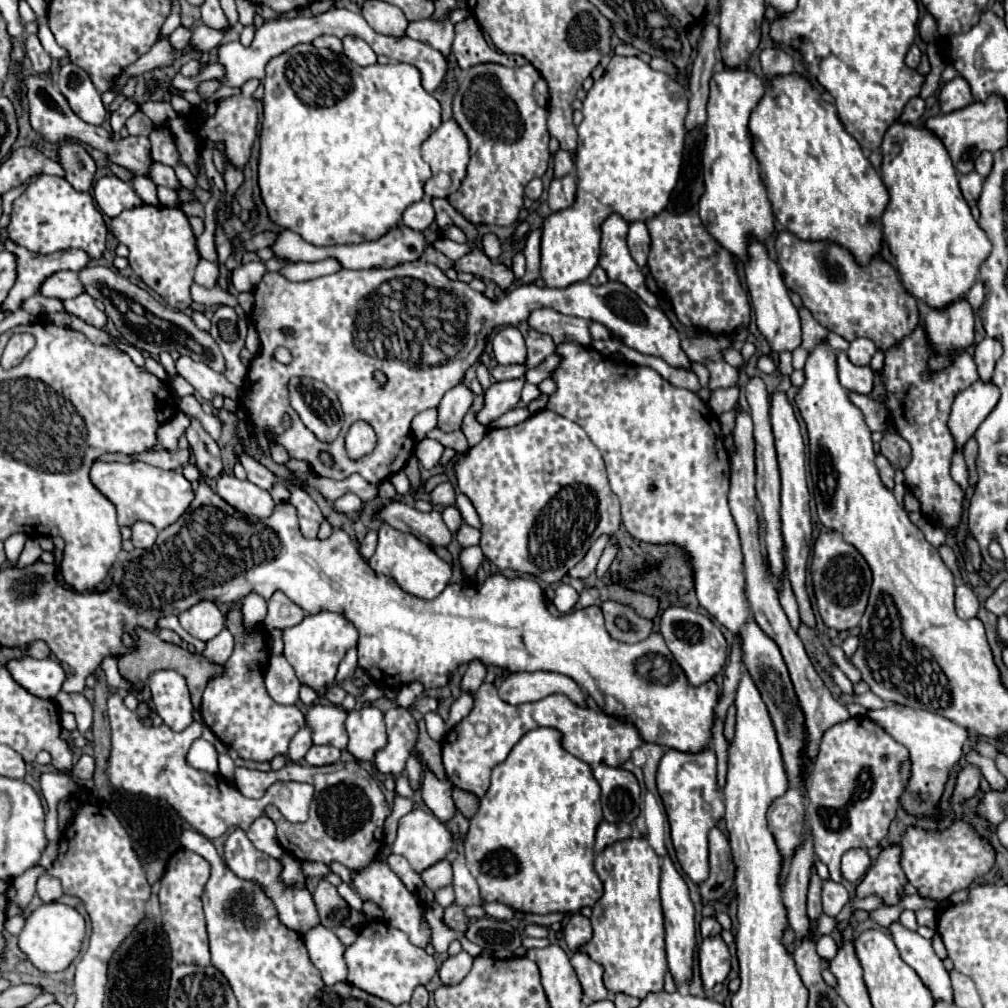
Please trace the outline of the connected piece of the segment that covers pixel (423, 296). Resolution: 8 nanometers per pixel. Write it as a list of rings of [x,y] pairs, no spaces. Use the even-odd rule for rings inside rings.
[[[419,260],[417,264],[401,264],[401,268],[373,268],[373,270],[339,270],[329,276],[321,276],[309,282],[289,282],[279,272],[265,274],[261,282],[257,284],[255,292],[255,328],[259,332],[261,340],[261,352],[257,358],[253,358],[249,366],[249,384],[239,400],[241,408],[247,410],[249,422],[257,432],[259,446],[265,454],[269,454],[267,448],[267,434],[265,430],[271,430],[281,424],[283,416],[289,414],[291,426],[273,438],[273,442],[281,444],[291,458],[299,458],[311,464],[311,468],[325,478],[343,480],[351,474],[361,474],[365,480],[377,484],[391,476],[391,464],[393,460],[407,460],[415,450],[415,440],[411,436],[411,420],[423,410],[435,408],[443,394],[453,388],[453,384],[459,384],[471,364],[479,360],[483,354],[489,336],[497,326],[515,326],[523,320],[527,320],[529,312],[535,308],[553,308],[567,316],[579,316],[585,320],[599,322],[607,326],[617,338],[621,338],[629,348],[635,348],[641,354],[659,356],[671,366],[683,366],[689,368],[689,358],[685,352],[681,352],[679,346],[679,332],[673,328],[669,318],[659,308],[649,308],[635,292],[631,292],[625,284],[609,280],[603,286],[591,286],[589,282],[571,284],[569,288],[547,288],[537,284],[519,284],[511,292],[507,292],[501,300],[491,300],[481,292],[475,292],[469,288],[469,284],[463,284],[459,280],[451,282],[435,264]],[[417,320],[423,326],[425,338],[417,344]],[[277,346],[285,346],[293,354],[293,362],[289,366],[275,362],[273,350]],[[375,370],[383,370],[387,374],[387,384],[383,390],[377,390],[377,382],[371,378]],[[291,376],[311,376],[315,380],[325,382],[331,390],[337,390],[337,396],[343,406],[345,424],[341,428],[341,436],[333,444],[319,442],[299,420],[298,414],[289,404],[289,392],[287,380]],[[357,420],[365,420],[373,424],[373,428],[379,428],[379,446],[359,458],[351,460],[345,450],[345,434],[349,426]],[[319,452],[329,452],[333,458],[333,466],[325,466],[321,460],[315,460]]]

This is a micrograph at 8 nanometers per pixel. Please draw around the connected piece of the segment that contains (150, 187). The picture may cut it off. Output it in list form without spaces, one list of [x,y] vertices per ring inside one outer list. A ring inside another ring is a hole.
[[[135,176],[131,186],[135,188],[135,192],[139,194],[139,198],[141,198],[143,202],[147,202],[147,204],[153,204],[153,206],[157,206],[157,204],[159,204],[159,200],[157,200],[157,196],[155,196],[155,188],[157,188],[157,186],[155,186],[155,184],[153,184],[149,178]]]

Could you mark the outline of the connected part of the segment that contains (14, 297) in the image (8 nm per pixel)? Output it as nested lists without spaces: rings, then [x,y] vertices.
[[[11,240],[5,242],[5,248],[11,250],[17,258],[17,280],[15,280],[9,296],[1,304],[3,312],[15,312],[17,308],[21,308],[21,304],[27,298],[31,298],[39,292],[41,284],[51,274],[61,272],[61,270],[79,272],[89,262],[85,252],[81,252],[81,250],[61,250],[61,252],[41,256],[41,254],[29,252],[27,248],[13,244]]]

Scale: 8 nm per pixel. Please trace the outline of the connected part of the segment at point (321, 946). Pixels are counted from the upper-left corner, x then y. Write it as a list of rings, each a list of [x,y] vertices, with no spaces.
[[[317,926],[303,936],[311,962],[319,968],[327,986],[343,982],[347,978],[347,962],[343,958],[345,946],[325,926]]]

